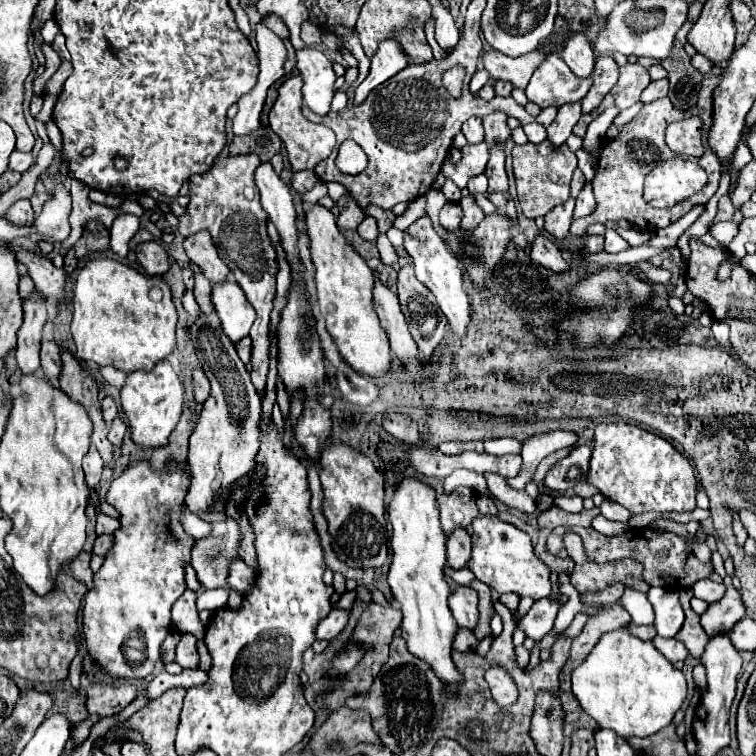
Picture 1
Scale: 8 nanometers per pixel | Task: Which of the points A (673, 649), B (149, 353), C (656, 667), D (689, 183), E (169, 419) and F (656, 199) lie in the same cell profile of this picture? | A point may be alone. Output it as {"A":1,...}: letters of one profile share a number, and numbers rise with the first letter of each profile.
{"A":1,"B":2,"C":3,"D":4,"E":5,"F":4}

